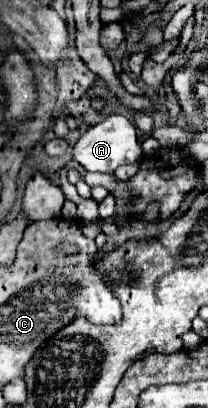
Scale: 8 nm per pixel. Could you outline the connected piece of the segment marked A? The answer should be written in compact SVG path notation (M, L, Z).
M110 114L106 116L100 124L90 126L76 142L72 158L82 164L90 172L104 172L104 174L114 174L116 168L128 166L128 164L138 164L142 160L142 148L136 140L136 126L132 124L130 118L124 114Z

